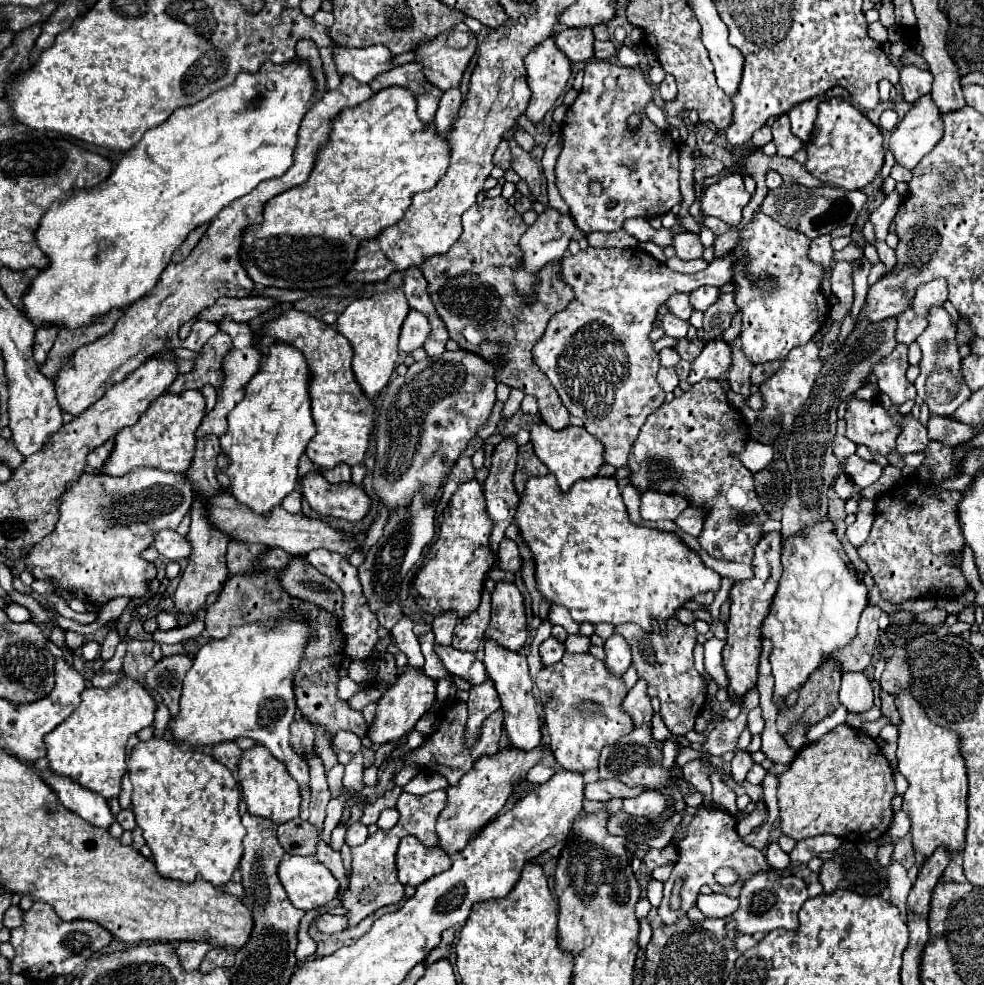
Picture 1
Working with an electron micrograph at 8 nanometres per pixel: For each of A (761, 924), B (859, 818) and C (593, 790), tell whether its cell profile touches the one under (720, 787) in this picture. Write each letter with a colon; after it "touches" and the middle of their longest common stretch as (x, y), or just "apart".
A: apart
B: apart
C: apart

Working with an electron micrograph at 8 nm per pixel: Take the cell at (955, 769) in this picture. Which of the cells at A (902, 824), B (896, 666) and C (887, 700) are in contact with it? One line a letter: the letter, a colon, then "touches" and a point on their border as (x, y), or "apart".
A: touches (907, 818)
B: touches (901, 689)
C: touches (897, 710)

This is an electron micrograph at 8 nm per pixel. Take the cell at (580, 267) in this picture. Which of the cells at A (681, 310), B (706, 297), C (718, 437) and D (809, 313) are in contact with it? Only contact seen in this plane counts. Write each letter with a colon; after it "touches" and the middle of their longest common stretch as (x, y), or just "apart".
A: touches (674, 294)
B: touches (704, 285)
C: touches (639, 431)
D: touches (736, 266)

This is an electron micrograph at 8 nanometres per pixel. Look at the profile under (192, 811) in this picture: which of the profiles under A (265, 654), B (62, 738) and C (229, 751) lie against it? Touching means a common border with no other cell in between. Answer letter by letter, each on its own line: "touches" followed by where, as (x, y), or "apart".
A: touches (183, 747)
B: touches (127, 763)
C: touches (222, 763)

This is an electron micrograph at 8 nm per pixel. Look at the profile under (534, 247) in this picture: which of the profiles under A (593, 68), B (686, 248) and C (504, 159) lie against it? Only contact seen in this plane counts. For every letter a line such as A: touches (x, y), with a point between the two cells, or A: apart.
A: touches (573, 220)
B: apart
C: apart

